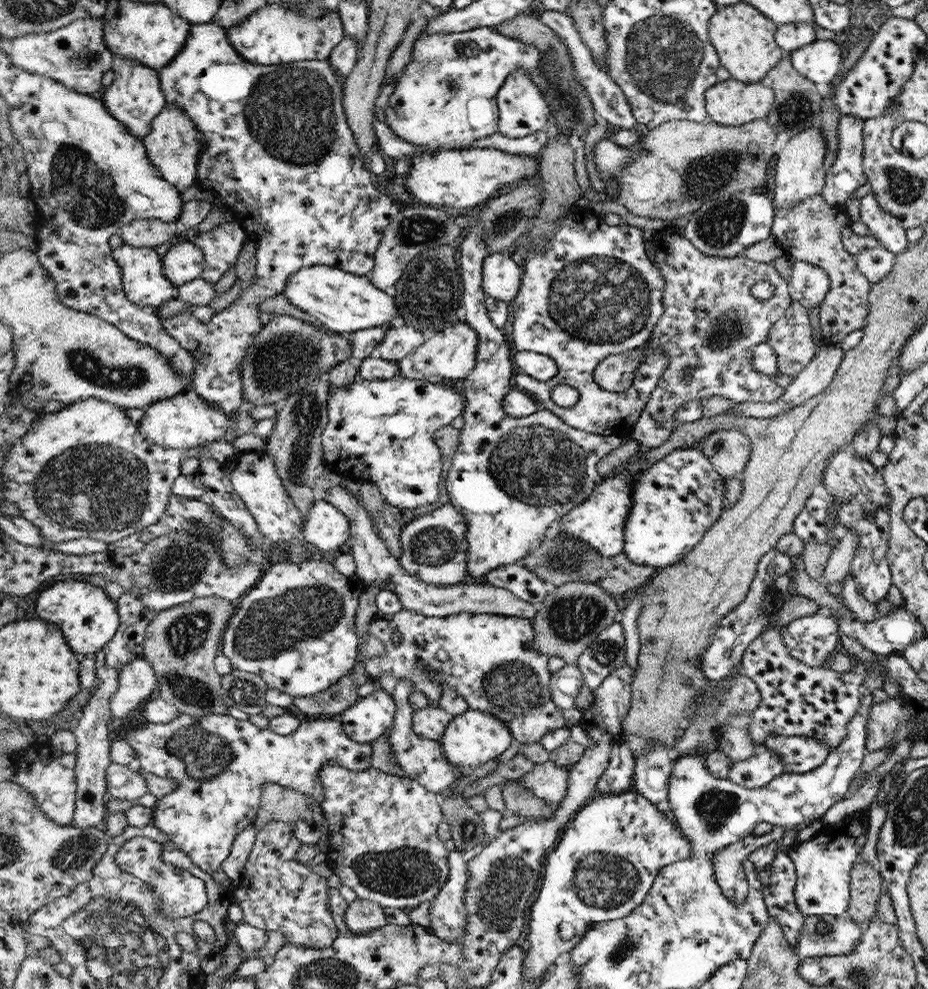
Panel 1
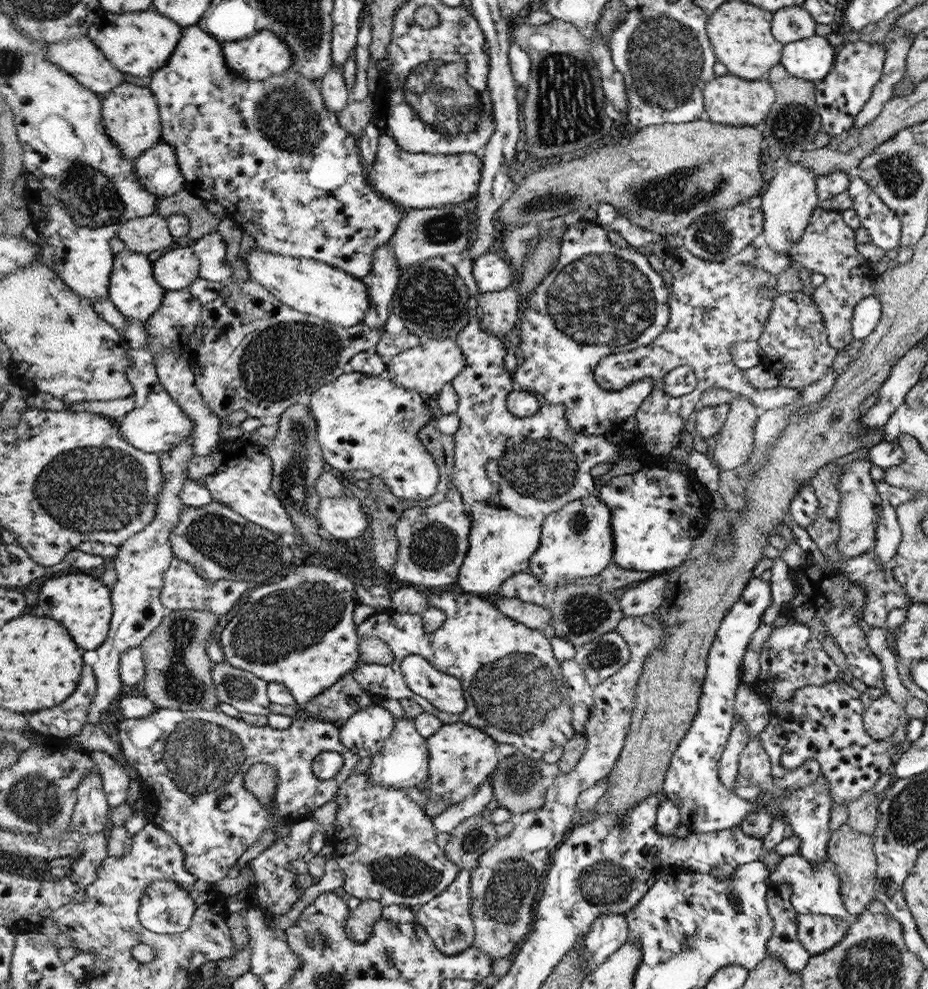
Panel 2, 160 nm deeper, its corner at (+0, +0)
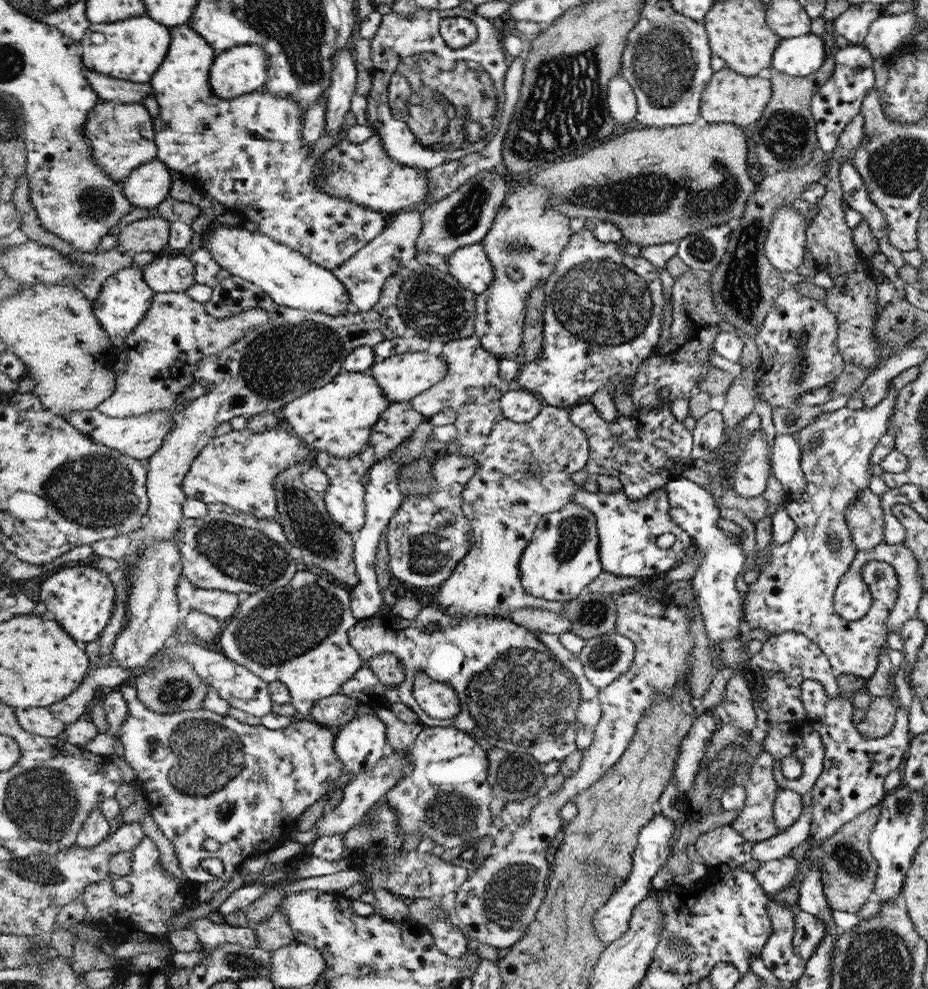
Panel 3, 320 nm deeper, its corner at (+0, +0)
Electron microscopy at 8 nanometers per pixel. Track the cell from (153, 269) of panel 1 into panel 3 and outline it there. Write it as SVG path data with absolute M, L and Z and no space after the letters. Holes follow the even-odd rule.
M124 267L103 283L103 289L95 300L95 313L121 351L125 350L127 338L140 326L153 305L156 290L145 279L145 269Z

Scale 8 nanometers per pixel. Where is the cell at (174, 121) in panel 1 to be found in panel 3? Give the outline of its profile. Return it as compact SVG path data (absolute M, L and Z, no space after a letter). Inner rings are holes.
M161 159L148 162L128 177L124 191L136 207L156 210L172 192L172 173L174 170Z

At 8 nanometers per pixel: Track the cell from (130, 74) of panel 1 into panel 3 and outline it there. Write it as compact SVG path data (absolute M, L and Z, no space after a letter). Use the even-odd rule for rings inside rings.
M102 101L94 108L86 123L90 147L94 149L96 161L108 176L116 182L126 183L128 177L148 162L159 159L155 120L144 103L122 104Z

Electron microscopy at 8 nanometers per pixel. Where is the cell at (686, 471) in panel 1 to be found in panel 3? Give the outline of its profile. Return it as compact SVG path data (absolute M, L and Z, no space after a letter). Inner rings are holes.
M664 487L656 489L640 501L630 501L628 494L624 493L624 488L612 494L600 491L594 494L594 492L587 492L586 489L578 489L570 503L580 505L596 514L603 572L654 579L676 568L693 548L693 545L690 545L693 542L692 536L680 529L680 526L676 525L676 522L672 521L668 515L670 502ZM664 533L674 534L676 537L676 542L668 550L663 550L656 545L658 537Z

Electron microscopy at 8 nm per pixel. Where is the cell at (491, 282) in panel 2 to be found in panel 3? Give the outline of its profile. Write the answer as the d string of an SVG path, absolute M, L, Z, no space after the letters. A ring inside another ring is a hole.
M469 244L446 256L448 272L459 281L464 288L482 294L490 290L495 280L495 269L488 260L482 244Z

